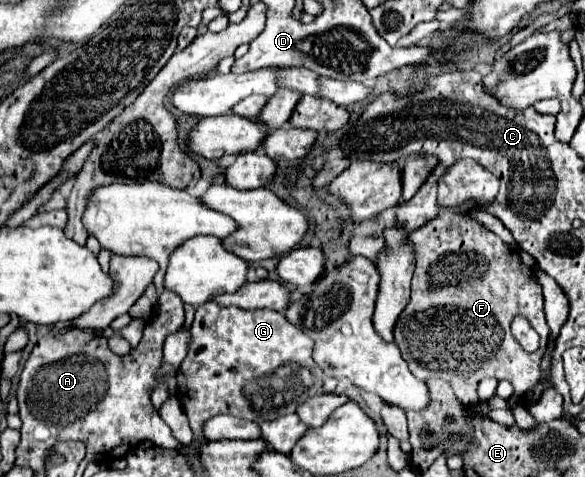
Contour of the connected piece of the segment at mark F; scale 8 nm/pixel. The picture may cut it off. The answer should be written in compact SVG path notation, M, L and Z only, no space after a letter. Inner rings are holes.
M460 159L440 181L438 181L438 217L428 221L418 231L410 233L410 241L416 249L416 271L412 277L412 295L408 307L400 313L394 325L394 343L402 351L404 361L414 377L428 381L432 377L446 379L456 397L464 405L476 405L476 387L484 377L506 379L514 385L514 393L526 395L540 381L540 359L548 345L548 325L544 319L544 297L542 287L534 277L534 271L520 261L520 255L506 245L492 231L482 227L470 215L483 211L484 205L494 201L498 195L500 181L496 175L486 171L480 163L472 159ZM475 201L475 207L462 208L462 203ZM516 315L530 321L534 331L540 335L540 349L536 353L526 353L520 343L510 333L510 323Z

